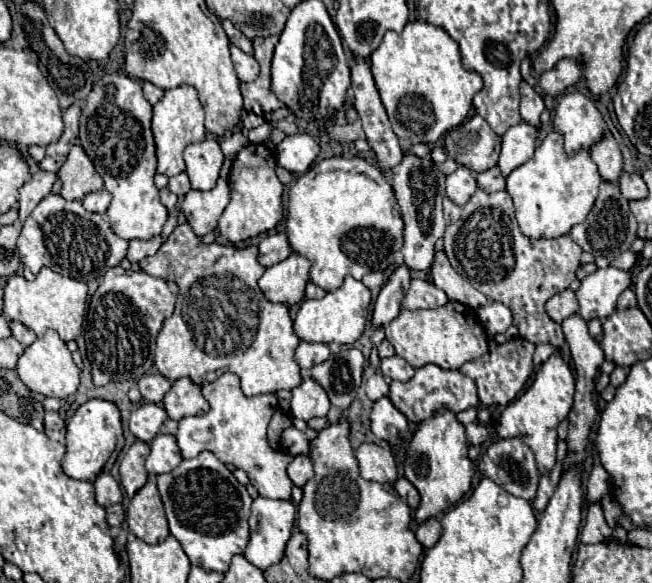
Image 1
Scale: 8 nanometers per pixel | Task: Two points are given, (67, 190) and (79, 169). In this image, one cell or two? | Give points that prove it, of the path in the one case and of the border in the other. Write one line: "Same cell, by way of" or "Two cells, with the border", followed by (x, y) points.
Same cell, by way of (69, 178)

